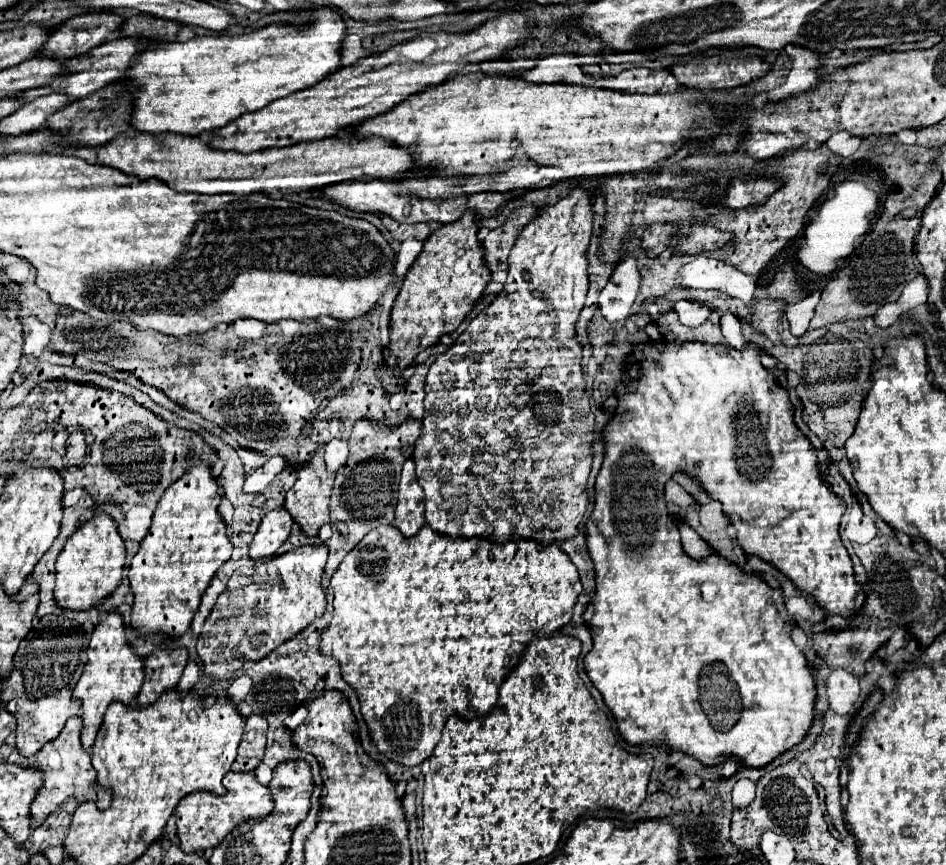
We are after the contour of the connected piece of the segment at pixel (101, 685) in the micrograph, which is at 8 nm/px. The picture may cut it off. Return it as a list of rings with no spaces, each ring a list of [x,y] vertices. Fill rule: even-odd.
[[[108,610],[106,618],[100,624],[96,624],[96,628],[90,636],[88,662],[74,688],[74,698],[82,700],[82,720],[84,720],[82,746],[86,750],[94,744],[96,732],[102,724],[102,716],[104,716],[108,704],[114,700],[122,700],[124,704],[130,704],[132,698],[138,694],[142,682],[144,682],[144,662],[126,640],[124,618],[118,610]]]

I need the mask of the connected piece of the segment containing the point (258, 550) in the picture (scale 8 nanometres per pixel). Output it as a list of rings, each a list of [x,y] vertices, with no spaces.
[[[286,508],[272,510],[266,518],[262,518],[256,538],[250,544],[250,556],[262,558],[262,556],[274,556],[282,542],[290,536],[292,528],[292,516]]]

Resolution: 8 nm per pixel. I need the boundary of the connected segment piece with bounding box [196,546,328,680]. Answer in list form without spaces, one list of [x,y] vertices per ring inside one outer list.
[[[302,546],[262,564],[236,570],[198,636],[196,650],[204,662],[204,672],[208,676],[216,674],[218,680],[230,680],[230,674],[240,668],[242,660],[260,660],[282,640],[288,640],[322,616],[326,596],[320,578],[326,558],[326,546]]]

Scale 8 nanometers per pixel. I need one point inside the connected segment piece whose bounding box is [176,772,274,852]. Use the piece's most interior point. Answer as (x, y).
(202, 819)

